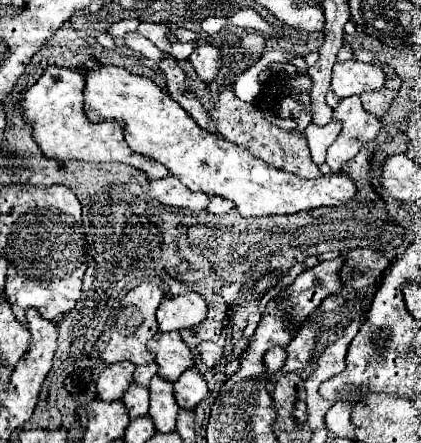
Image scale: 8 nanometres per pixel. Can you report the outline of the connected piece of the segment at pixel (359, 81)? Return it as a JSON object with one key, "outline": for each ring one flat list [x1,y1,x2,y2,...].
{"outline":[[344,61,344,63,334,63,330,89,334,91,336,97,350,97,382,89,384,83,386,83,386,73,378,65]]}

